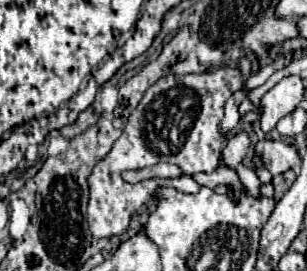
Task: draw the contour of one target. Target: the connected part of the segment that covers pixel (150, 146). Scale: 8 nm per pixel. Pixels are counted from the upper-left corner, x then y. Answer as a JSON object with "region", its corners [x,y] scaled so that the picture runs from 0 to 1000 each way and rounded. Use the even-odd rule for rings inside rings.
{"region":[[[723,244],[664,273],[541,273],[508,310],[495,310],[443,391],[443,406],[423,421],[410,472],[378,517],[358,568],[306,613],[287,657],[287,819],[300,871],[358,878],[404,863],[417,849],[423,804],[508,723],[508,694],[521,686],[573,694],[580,708],[645,708],[651,686],[625,664],[625,642],[684,642],[710,620],[723,554],[723,509],[710,509],[710,450],[723,443],[736,369],[788,325],[788,266],[749,244]],[[521,598],[586,613],[599,649],[580,664],[515,668],[495,657],[446,679],[410,679],[391,649],[404,627],[463,627]]]}

